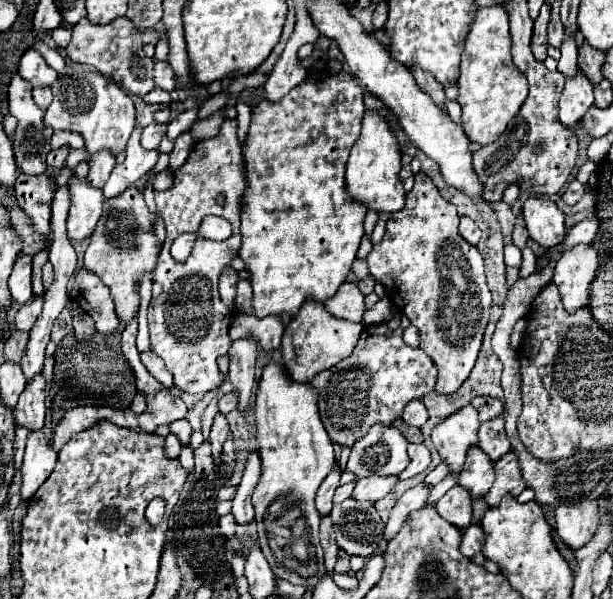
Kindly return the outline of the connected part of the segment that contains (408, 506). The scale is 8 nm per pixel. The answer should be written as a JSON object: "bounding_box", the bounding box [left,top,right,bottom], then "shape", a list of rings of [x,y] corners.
{"bounding_box":[383,484,431,540],"shape":[[[417,484],[417,486],[413,486],[411,490],[407,490],[397,500],[397,504],[395,504],[395,508],[391,512],[391,518],[389,518],[389,522],[385,525],[383,536],[386,540],[391,540],[397,534],[397,530],[403,526],[405,518],[411,512],[415,512],[415,510],[419,510],[419,508],[425,506],[425,500],[427,500],[429,492],[431,492],[431,488],[427,488],[425,484]]]}

